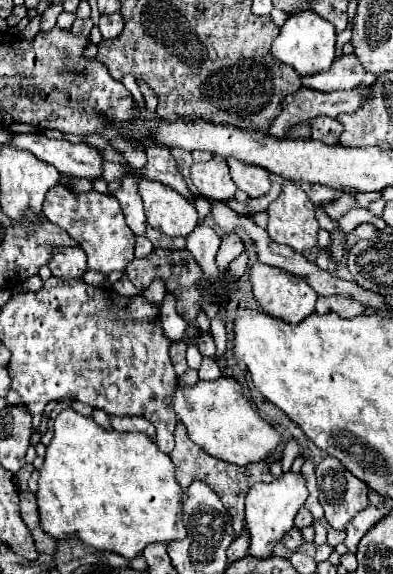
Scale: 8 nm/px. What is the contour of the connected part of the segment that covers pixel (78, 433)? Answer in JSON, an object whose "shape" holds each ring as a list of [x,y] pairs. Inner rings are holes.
{"shape":[[[65,408],[55,418],[55,436],[47,446],[45,466],[37,490],[41,526],[53,538],[79,538],[97,548],[135,558],[147,544],[185,538],[183,526],[183,488],[175,480],[175,464],[157,444],[143,434],[125,434],[101,428],[93,418]]]}

